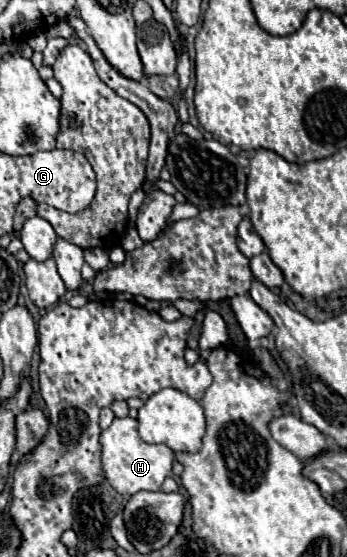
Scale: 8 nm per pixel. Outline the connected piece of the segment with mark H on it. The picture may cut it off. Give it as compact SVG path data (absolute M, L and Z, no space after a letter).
M130 416L116 418L110 424L110 428L106 428L100 434L100 444L102 444L102 468L106 474L106 480L124 498L142 490L156 492L160 490L162 482L172 474L174 452L166 444L144 442L138 434L138 422Z

